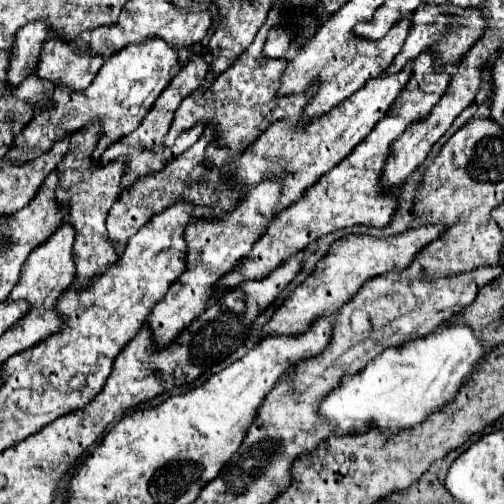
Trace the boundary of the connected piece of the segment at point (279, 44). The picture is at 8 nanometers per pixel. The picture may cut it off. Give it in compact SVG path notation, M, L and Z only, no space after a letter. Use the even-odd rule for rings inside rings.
M280 29L272 31L272 35L268 35L268 43L264 45L266 47L264 53L268 53L268 57L286 55L286 51L288 51L288 39L292 39L292 37L290 37L290 33L286 29L284 31L280 31Z

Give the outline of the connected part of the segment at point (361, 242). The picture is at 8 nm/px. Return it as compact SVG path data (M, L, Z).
M422 225L416 229L408 229L398 235L390 237L372 237L372 235L346 235L338 239L328 255L318 261L314 273L300 283L292 295L276 309L274 317L264 325L264 335L274 333L290 333L298 335L300 331L306 331L308 323L320 315L326 315L328 311L334 311L342 307L342 303L360 291L360 287L388 271L400 271L408 267L414 257L432 241L436 241L444 231L444 225Z

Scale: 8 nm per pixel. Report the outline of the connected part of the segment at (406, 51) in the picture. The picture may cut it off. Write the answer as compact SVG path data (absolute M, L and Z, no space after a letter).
M424 5L424 9L418 7L412 13L412 31L410 31L400 55L396 55L392 67L388 67L388 73L400 71L410 59L416 59L416 55L424 49L434 49L440 65L454 63L464 53L468 53L468 49L482 37L486 23L488 23L488 19L482 15L482 7L466 7L462 11L462 15L450 15L450 13L436 15L436 11L438 11L438 5Z

